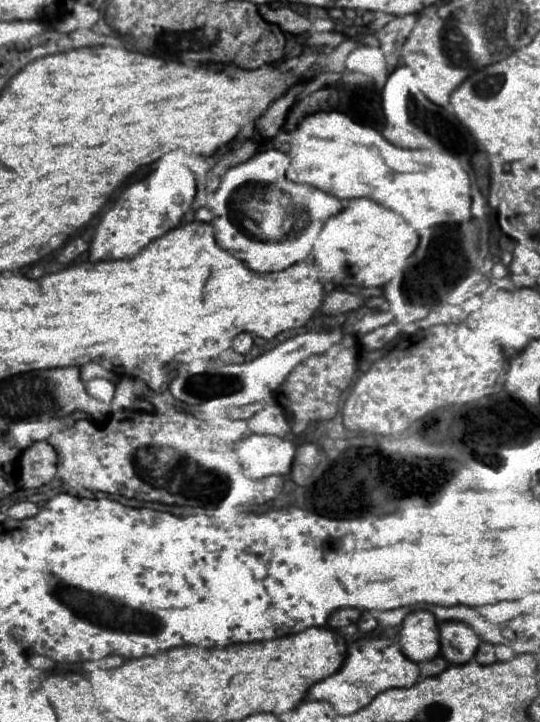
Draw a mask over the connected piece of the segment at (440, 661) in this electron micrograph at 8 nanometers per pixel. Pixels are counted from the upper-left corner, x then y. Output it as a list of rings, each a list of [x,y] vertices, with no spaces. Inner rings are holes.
[[[439,655],[439,657],[431,659],[431,661],[421,663],[423,677],[433,677],[433,675],[439,675],[439,673],[443,673],[447,667],[449,667],[449,663],[447,663],[447,659],[445,659],[443,655]]]

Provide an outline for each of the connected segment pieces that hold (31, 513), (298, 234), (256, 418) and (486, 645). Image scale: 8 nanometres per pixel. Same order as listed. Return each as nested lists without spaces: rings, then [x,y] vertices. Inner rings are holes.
[[[29,501],[15,503],[15,505],[7,511],[7,515],[9,515],[11,519],[27,519],[27,517],[35,517],[35,513],[39,513],[39,509],[37,509],[37,505],[33,505],[33,503],[29,503]]]
[[[267,149],[257,151],[249,161],[227,169],[227,173],[221,179],[221,185],[217,191],[209,195],[209,207],[213,211],[213,229],[217,243],[235,253],[249,269],[257,273],[269,273],[269,271],[283,271],[289,265],[297,261],[305,261],[313,251],[313,241],[323,229],[325,221],[339,213],[343,209],[343,201],[335,195],[323,193],[321,189],[315,189],[313,185],[295,183],[287,177],[287,167],[291,163],[291,157],[281,149]]]
[[[267,405],[263,411],[253,415],[249,419],[249,429],[251,429],[251,433],[273,433],[273,435],[281,435],[281,437],[285,437],[291,431],[289,423],[281,415],[279,405]]]
[[[483,641],[477,649],[477,655],[475,655],[475,661],[481,663],[481,665],[489,665],[489,663],[495,663],[495,645],[489,643],[489,641]]]

